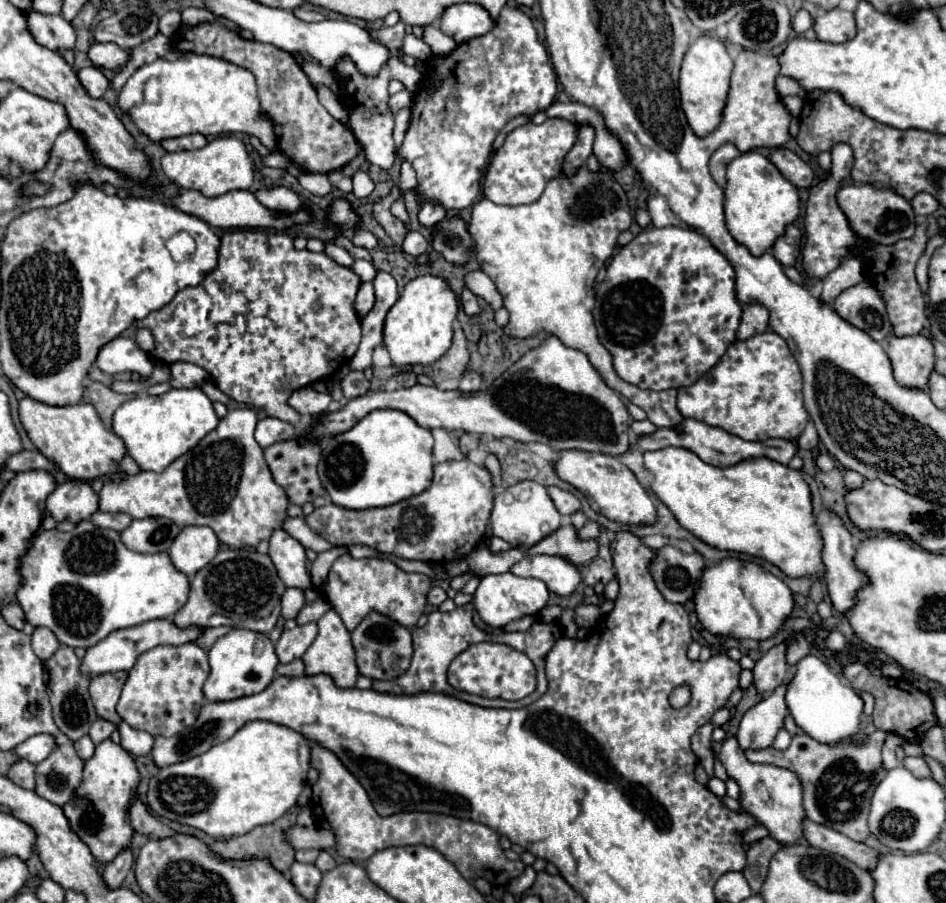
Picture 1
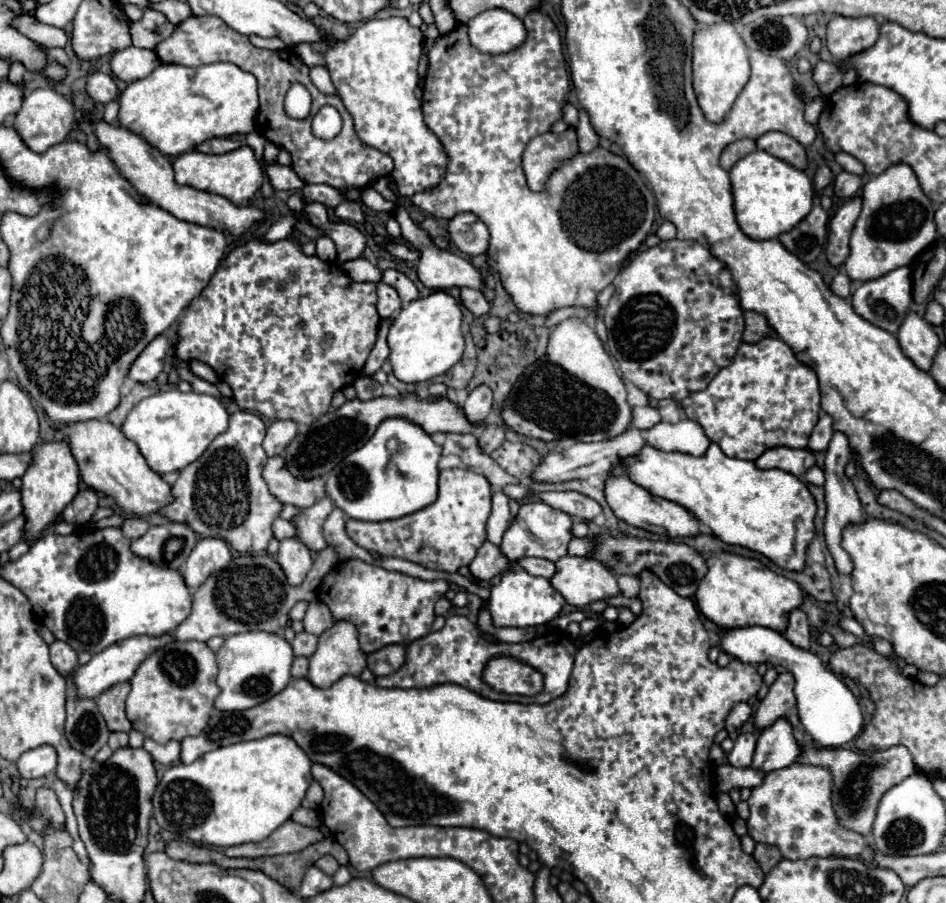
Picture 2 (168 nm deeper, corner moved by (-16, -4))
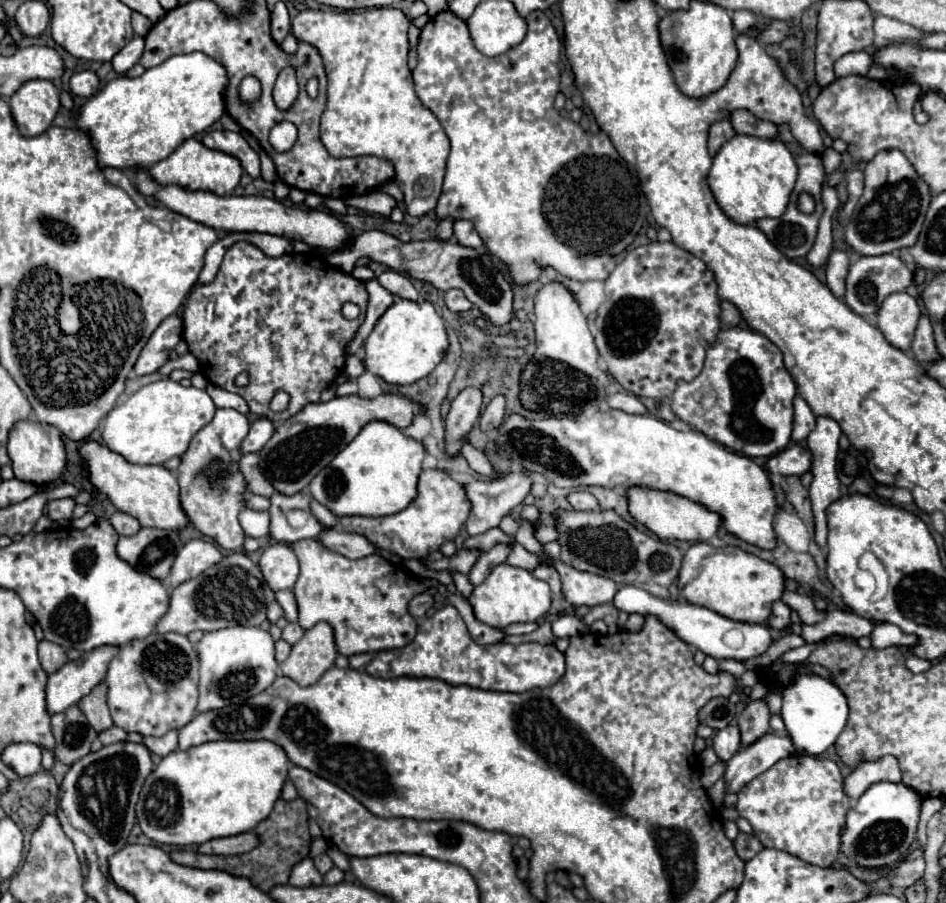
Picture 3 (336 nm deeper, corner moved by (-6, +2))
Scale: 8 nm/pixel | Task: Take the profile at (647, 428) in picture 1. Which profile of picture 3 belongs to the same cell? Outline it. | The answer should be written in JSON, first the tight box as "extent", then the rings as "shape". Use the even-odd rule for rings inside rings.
{"extent":[608,393,648,415],"shape":[[[616,393],[608,397],[608,405],[614,409],[620,409],[624,413],[636,413],[636,415],[646,415],[648,409],[646,405],[632,393]]]}

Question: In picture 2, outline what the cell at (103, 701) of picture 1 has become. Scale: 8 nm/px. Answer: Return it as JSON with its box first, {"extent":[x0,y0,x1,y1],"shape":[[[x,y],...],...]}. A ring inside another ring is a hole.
{"extent":[96,683,132,731],"shape":[[[118,683],[118,685],[106,689],[96,699],[98,711],[102,713],[110,731],[130,731],[132,729],[132,725],[126,717],[126,711],[124,711],[128,693],[130,693],[130,683]]]}

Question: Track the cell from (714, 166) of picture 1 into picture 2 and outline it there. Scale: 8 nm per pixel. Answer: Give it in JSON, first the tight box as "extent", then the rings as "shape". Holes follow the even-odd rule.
{"extent":[720,139,756,171],"shape":[[[738,139],[738,141],[730,143],[730,145],[726,145],[724,151],[722,151],[722,155],[720,155],[720,167],[726,169],[726,171],[730,171],[730,167],[738,159],[742,159],[748,153],[752,153],[754,149],[756,149],[756,141],[754,139]]]}

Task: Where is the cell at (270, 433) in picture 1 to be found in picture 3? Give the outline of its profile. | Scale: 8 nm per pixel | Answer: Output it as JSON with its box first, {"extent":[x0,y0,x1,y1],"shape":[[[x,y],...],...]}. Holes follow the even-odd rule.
{"extent":[242,417,274,453],"shape":[[[262,417],[262,419],[254,421],[246,441],[242,441],[242,453],[258,453],[268,443],[272,433],[274,433],[274,425],[270,419]]]}

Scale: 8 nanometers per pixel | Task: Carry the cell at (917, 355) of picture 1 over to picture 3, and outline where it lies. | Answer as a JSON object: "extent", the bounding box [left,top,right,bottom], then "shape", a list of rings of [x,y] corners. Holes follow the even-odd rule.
{"extent":[876,293,920,351],"shape":[[[892,293],[886,297],[876,317],[876,325],[884,333],[886,341],[902,351],[910,351],[920,319],[920,307],[916,299],[908,293]]]}

